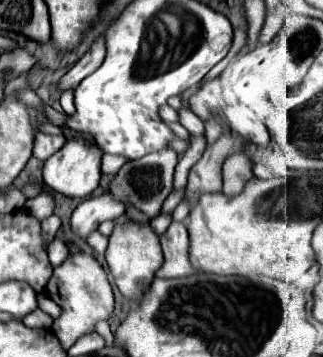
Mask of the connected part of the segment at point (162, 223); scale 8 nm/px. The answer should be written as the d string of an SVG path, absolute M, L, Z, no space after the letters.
M158 215L158 217L154 217L154 219L150 221L150 225L154 227L154 233L156 233L158 237L164 235L164 231L168 229L170 223L172 223L172 217L170 217L170 215Z

